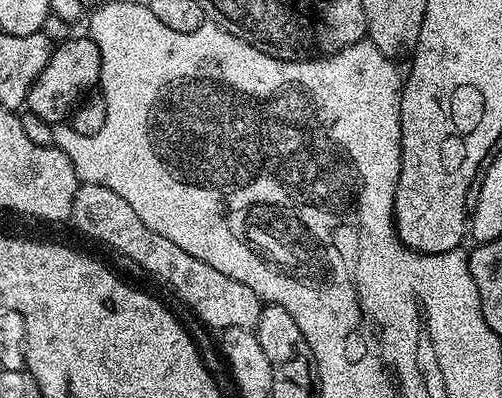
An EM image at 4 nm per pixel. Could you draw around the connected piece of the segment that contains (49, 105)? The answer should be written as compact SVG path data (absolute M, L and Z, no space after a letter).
M86 34L74 36L51 51L44 70L40 70L36 82L30 87L30 93L26 95L25 107L30 114L50 125L61 124L93 89L90 87L93 84L95 87L101 79L102 59L96 42Z

